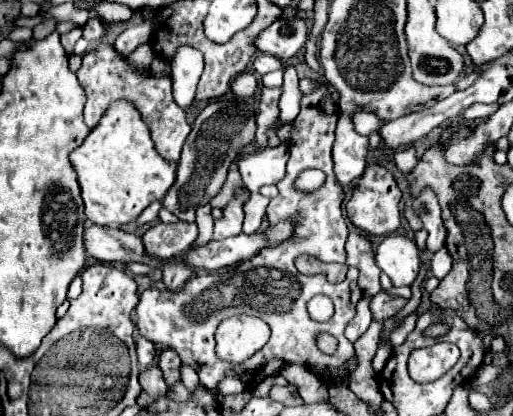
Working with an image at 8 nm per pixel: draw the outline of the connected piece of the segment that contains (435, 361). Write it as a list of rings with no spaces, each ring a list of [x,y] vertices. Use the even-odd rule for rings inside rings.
[[[435,343],[415,349],[409,357],[409,375],[419,383],[439,379],[459,359],[459,349],[453,343]]]

